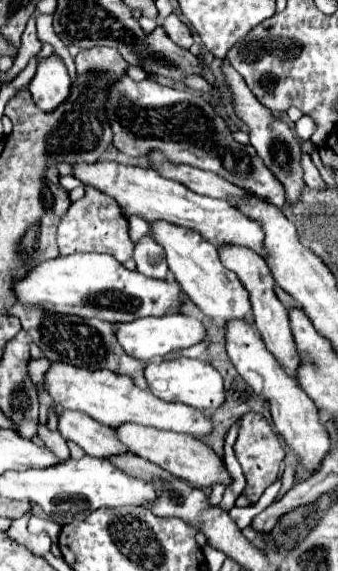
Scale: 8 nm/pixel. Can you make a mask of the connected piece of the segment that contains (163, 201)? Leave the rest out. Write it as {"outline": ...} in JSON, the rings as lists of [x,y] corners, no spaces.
{"outline":[[[103,161],[93,165],[81,163],[81,165],[73,165],[73,175],[85,185],[93,185],[103,193],[109,193],[127,213],[133,215],[137,213],[137,217],[143,217],[149,223],[155,219],[163,219],[201,233],[213,245],[235,243],[235,245],[245,245],[259,255],[263,253],[263,231],[259,223],[239,213],[227,201],[217,201],[213,197],[197,195],[181,183],[161,177],[151,167],[129,167],[113,161]]]}

